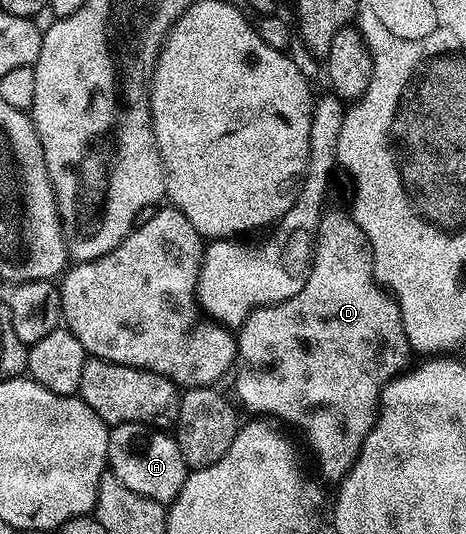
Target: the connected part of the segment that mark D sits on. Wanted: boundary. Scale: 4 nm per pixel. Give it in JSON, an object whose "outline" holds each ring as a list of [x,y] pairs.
{"outline":[[[326,212],[322,216],[317,228],[317,246],[313,248],[313,266],[309,269],[309,278],[303,287],[303,291],[299,291],[299,295],[291,295],[291,299],[280,301],[277,305],[264,305],[261,309],[256,309],[239,327],[236,338],[235,374],[237,373],[238,397],[236,397],[236,400],[242,406],[245,404],[253,412],[250,414],[268,415],[270,418],[278,419],[288,426],[290,426],[289,424],[298,425],[305,431],[305,435],[321,463],[324,475],[330,477],[333,483],[340,482],[341,478],[353,466],[353,461],[361,450],[363,439],[367,439],[371,427],[377,421],[377,406],[381,400],[382,387],[390,378],[400,374],[410,364],[409,357],[411,358],[407,331],[403,331],[403,319],[399,315],[397,300],[378,285],[373,274],[373,256],[371,255],[371,247],[367,243],[367,235],[363,235],[361,228],[353,222],[352,216],[349,216],[346,212],[345,214]]]}

